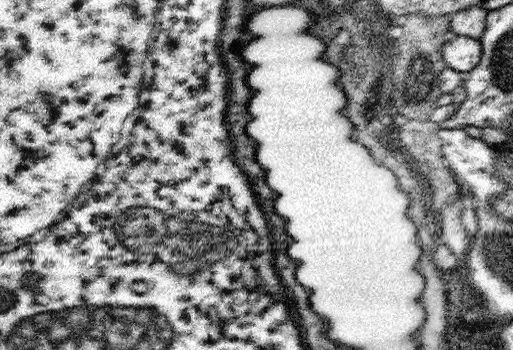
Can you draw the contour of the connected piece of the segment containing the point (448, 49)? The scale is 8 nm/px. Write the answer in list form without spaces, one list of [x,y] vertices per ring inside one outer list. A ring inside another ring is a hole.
[[[455,37],[455,41],[443,43],[443,59],[447,69],[461,73],[463,77],[481,61],[481,41],[471,37]]]

